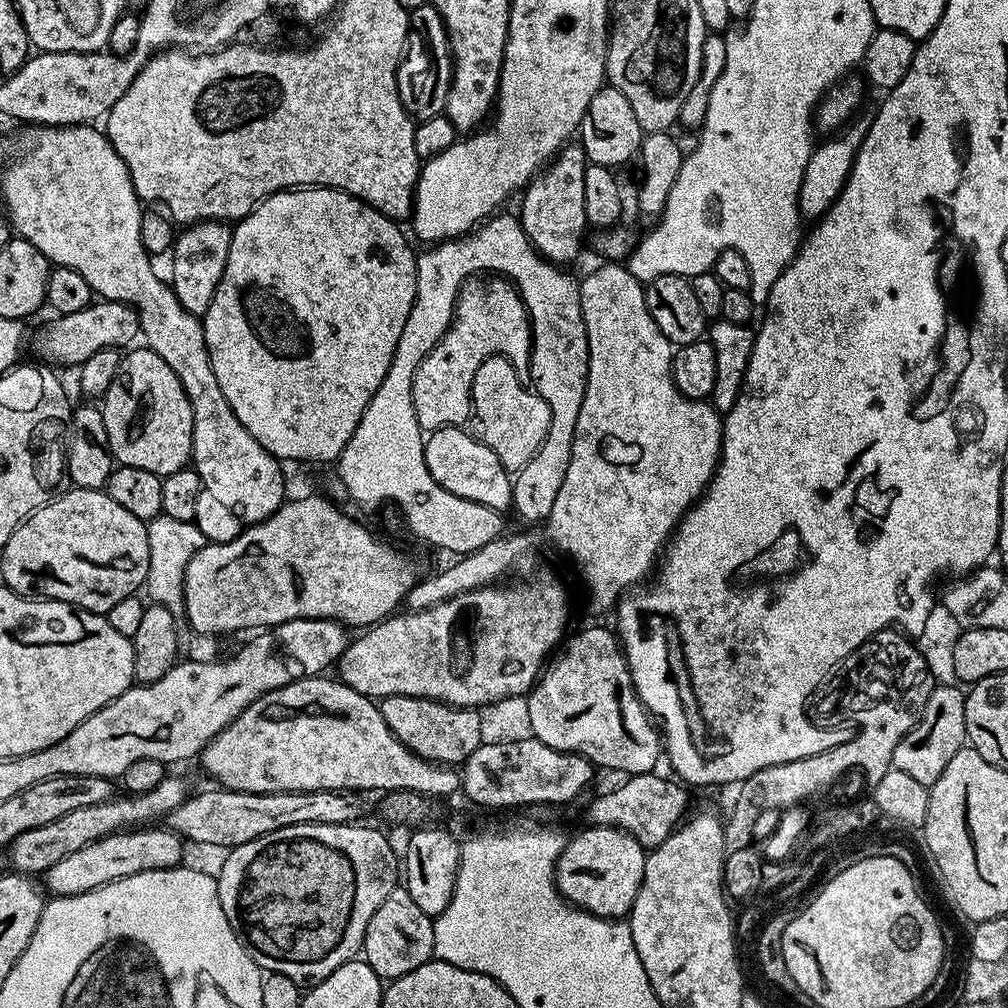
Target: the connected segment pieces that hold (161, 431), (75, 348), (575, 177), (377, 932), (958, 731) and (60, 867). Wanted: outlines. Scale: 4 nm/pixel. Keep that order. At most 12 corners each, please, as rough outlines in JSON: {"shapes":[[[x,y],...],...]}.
{"shapes":[[[147,346],[102,397],[117,465],[161,478],[192,458],[182,382]],[[93,302],[36,336],[52,366],[127,349],[141,335],[127,304]],[[569,142],[522,192],[536,251],[568,266],[590,228],[588,155]],[[397,886],[366,926],[362,959],[381,981],[434,956],[434,920]],[[933,687],[892,767],[938,782],[968,738],[964,698]],[[166,826],[115,832],[43,873],[53,897],[179,868]]]}

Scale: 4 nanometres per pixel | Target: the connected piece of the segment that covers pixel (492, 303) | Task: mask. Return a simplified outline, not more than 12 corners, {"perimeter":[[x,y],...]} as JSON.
{"perimeter":[[469,278],[412,376],[420,429],[467,425],[487,356],[520,374],[532,325],[503,278]]}

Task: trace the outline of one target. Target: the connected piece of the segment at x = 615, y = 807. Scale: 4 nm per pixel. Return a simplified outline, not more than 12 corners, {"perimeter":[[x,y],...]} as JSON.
{"perimeter":[[650,771],[594,797],[587,823],[646,850],[689,811],[689,789]]}

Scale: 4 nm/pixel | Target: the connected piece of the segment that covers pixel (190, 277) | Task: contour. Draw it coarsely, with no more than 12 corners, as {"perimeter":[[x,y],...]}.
{"perimeter":[[189,224],[170,253],[178,302],[203,317],[230,254],[232,228]]}

